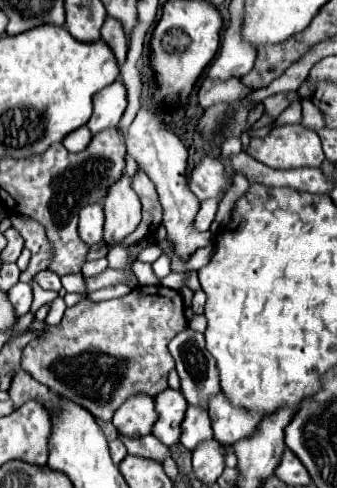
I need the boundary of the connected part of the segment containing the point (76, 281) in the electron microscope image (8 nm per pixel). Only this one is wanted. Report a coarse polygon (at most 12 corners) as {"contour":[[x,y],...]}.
{"contour":[[83,275],[61,277],[65,291],[85,293]]}

